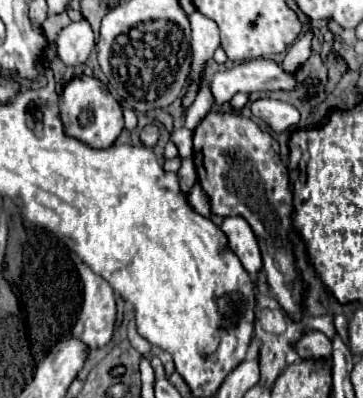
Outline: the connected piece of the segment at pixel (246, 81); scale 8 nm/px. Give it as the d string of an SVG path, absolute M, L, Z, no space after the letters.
M255 59L237 67L219 71L211 79L211 93L217 107L223 107L233 99L235 93L259 93L275 89L297 89L301 83L293 75L279 69L275 61Z

